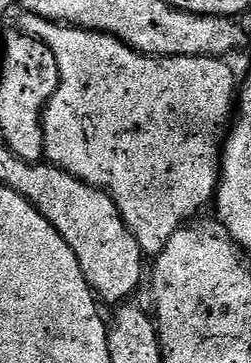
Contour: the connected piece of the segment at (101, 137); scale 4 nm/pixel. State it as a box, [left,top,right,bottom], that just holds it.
[43,27,221,258]

